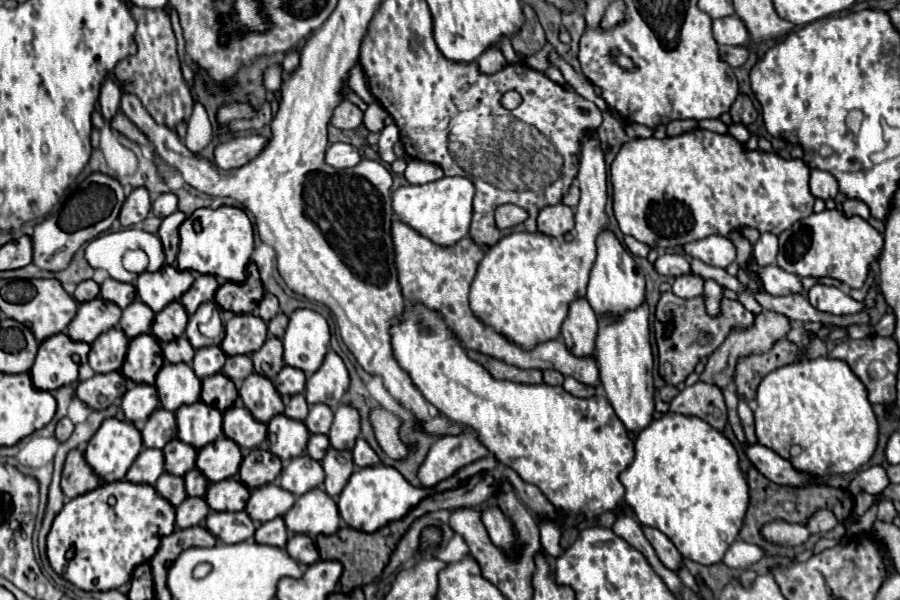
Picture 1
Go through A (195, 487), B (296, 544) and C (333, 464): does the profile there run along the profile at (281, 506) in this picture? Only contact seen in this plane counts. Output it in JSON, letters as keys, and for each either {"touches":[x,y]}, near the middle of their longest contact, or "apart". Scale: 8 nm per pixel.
{"A":"apart","B":"apart","C":"apart"}

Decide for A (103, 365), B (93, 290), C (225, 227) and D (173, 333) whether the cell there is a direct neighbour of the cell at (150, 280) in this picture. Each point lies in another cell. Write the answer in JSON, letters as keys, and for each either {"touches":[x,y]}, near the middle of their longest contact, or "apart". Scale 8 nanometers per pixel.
{"A":"apart","B":"apart","C":{"touches":[185,269]},"D":{"touches":[167,304]}}

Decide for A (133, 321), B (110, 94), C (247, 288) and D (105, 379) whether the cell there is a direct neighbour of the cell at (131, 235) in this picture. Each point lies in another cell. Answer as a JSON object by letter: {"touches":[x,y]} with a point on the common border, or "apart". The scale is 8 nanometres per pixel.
{"A":"apart","B":"apart","C":"apart","D":"apart"}

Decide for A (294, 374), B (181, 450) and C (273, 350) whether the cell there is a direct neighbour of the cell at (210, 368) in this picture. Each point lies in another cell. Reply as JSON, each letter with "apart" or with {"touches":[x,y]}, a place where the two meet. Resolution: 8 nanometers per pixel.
{"A":"apart","B":"apart","C":"apart"}

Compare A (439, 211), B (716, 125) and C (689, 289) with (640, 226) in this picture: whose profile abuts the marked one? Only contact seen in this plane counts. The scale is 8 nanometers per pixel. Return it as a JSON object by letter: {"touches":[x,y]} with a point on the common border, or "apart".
{"A":"apart","B":{"touches":[713,131]},"C":"apart"}

